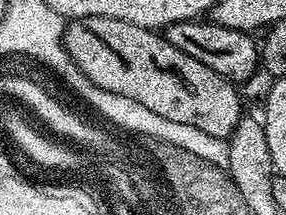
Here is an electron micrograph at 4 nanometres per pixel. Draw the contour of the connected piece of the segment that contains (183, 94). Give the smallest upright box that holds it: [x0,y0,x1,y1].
[63,17,245,140]

